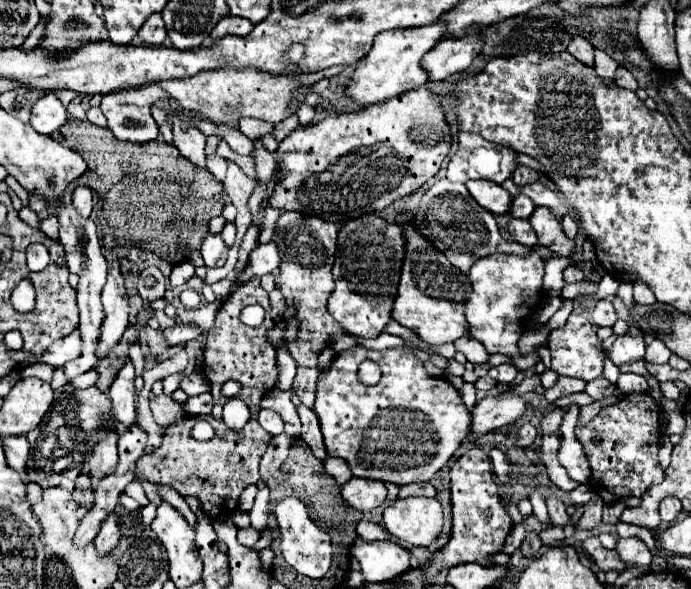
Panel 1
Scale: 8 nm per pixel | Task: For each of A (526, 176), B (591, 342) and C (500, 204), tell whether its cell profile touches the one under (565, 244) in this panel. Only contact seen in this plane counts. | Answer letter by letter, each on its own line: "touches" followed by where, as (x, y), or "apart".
A: apart
B: apart
C: apart

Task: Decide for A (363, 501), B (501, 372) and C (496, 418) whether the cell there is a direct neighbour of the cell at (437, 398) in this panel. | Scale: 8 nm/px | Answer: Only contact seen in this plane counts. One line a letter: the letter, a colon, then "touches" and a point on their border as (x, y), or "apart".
A: touches (368, 478)
B: apart
C: touches (469, 424)

